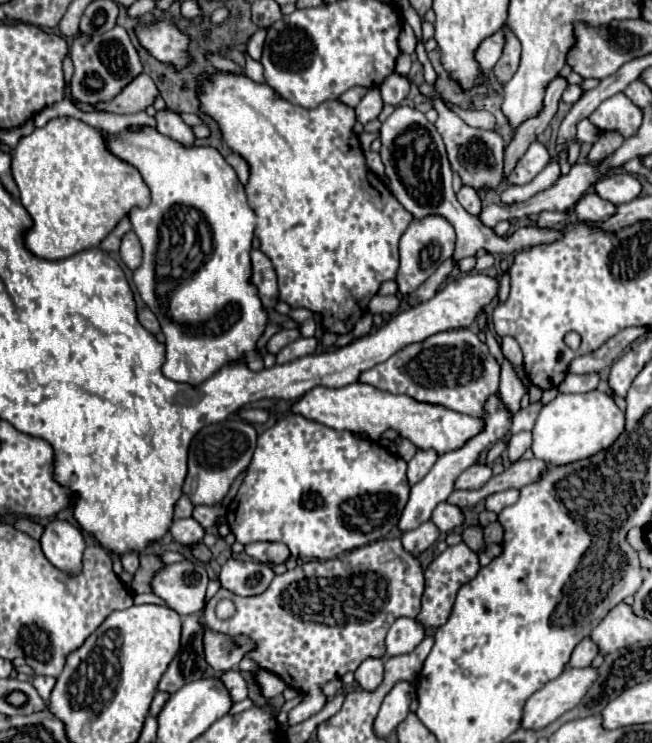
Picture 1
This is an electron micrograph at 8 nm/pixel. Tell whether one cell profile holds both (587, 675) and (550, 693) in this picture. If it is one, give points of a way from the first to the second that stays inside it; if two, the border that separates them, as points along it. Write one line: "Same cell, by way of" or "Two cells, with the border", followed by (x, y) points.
Same cell, by way of (581, 685)

